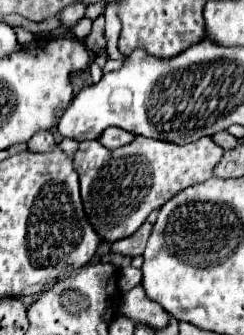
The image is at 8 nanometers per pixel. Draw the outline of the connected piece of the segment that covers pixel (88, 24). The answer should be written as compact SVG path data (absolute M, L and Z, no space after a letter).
M84 17L71 31L78 40L84 40L92 30L92 23L93 21L91 19Z

